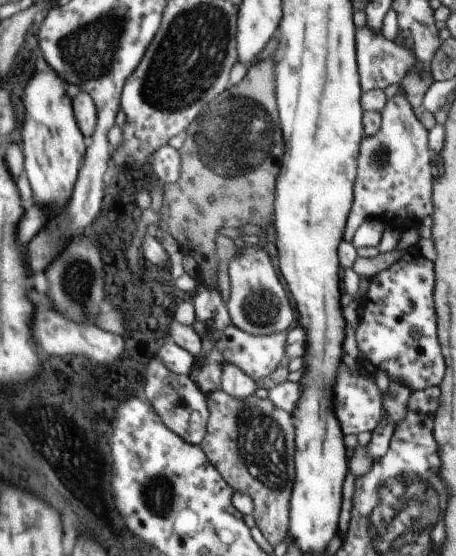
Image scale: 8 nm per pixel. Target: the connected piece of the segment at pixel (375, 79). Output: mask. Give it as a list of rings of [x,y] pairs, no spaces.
[[[367,25],[357,33],[357,49],[363,93],[373,89],[383,91],[387,85],[399,83],[417,63],[411,49],[375,35]]]

